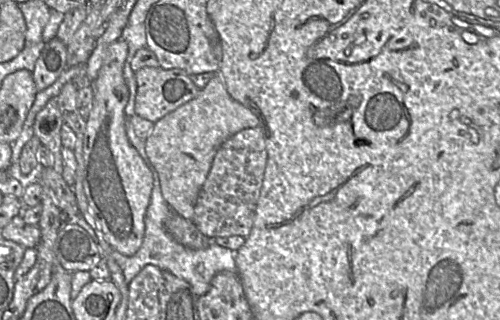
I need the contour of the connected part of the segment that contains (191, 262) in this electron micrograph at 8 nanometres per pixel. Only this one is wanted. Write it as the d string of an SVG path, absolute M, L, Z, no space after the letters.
M154 169L152 171L154 182L150 203L145 214L145 232L142 245L132 256L125 256L117 251L113 251L111 255L122 269L127 284L129 284L146 265L155 265L162 271L168 271L188 282L193 294L200 297L207 293L210 288L211 280L216 274L223 271L237 272L235 261L236 252L218 246L215 243L212 243L205 249L194 250L177 243L169 236L165 231L164 221L174 211L162 195L157 173Z

